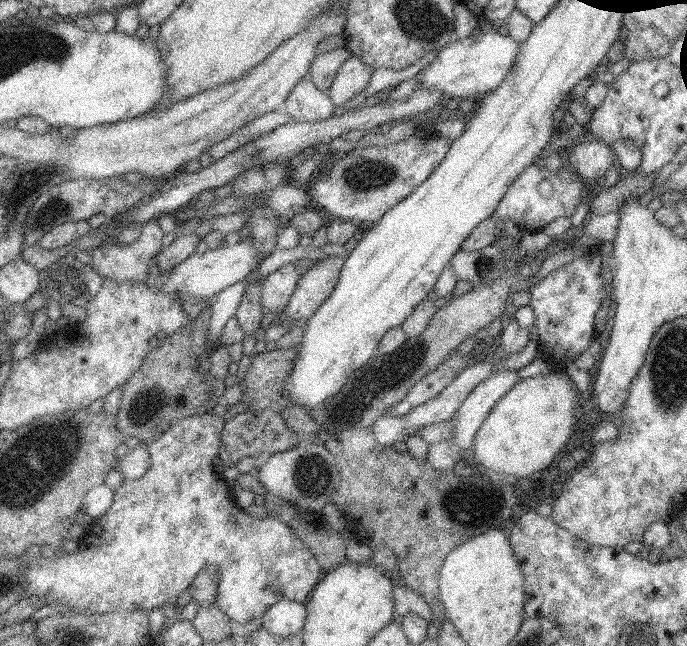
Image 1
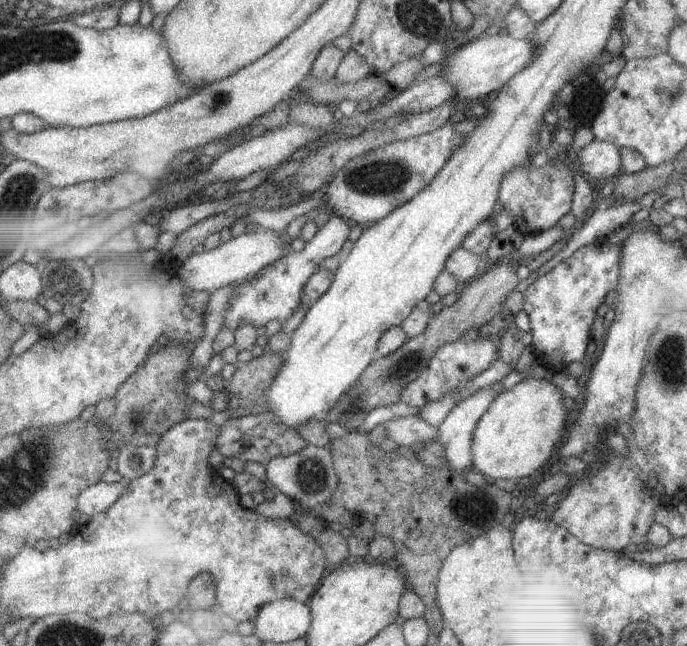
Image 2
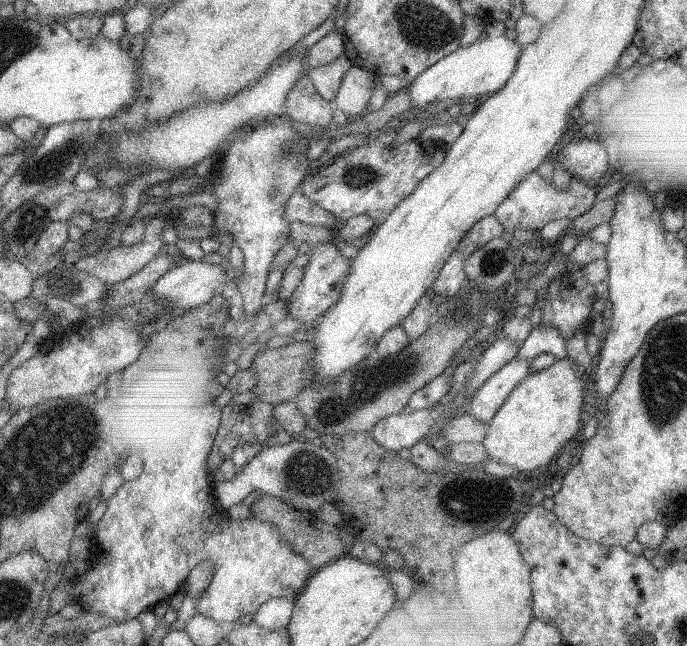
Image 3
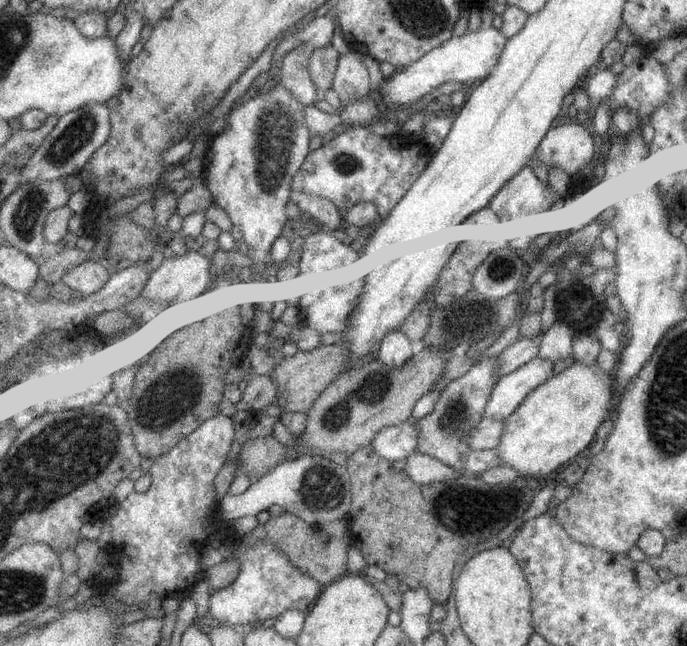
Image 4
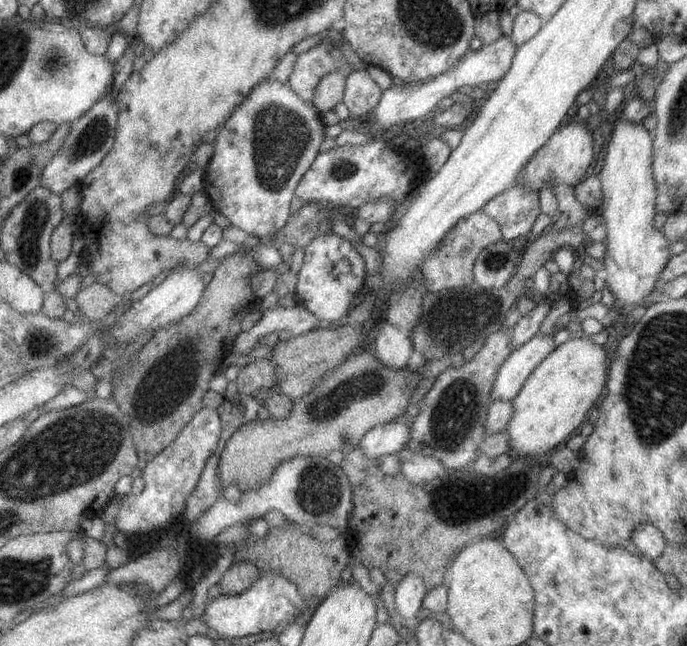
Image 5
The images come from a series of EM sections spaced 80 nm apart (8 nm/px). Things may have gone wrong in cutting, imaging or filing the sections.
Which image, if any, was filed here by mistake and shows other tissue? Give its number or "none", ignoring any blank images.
none

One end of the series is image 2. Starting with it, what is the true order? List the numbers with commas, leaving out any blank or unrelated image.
2, 1, 3, 4, 5

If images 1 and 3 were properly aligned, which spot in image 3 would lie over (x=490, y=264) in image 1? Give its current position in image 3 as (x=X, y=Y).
(x=491, y=262)

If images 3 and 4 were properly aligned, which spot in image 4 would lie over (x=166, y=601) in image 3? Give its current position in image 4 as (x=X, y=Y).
(x=179, y=602)

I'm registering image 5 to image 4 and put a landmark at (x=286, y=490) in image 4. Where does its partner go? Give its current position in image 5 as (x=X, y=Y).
(x=280, y=492)

